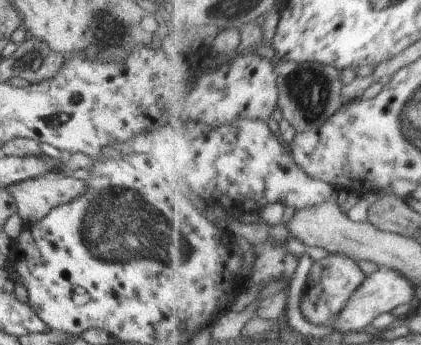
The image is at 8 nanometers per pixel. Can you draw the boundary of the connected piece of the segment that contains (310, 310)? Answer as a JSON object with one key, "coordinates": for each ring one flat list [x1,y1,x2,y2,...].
{"coordinates":[[329,254,327,258,315,262,307,275,305,294,300,301,303,317,309,323,329,326,345,310,355,291,367,282,367,277,357,261,348,256]]}

